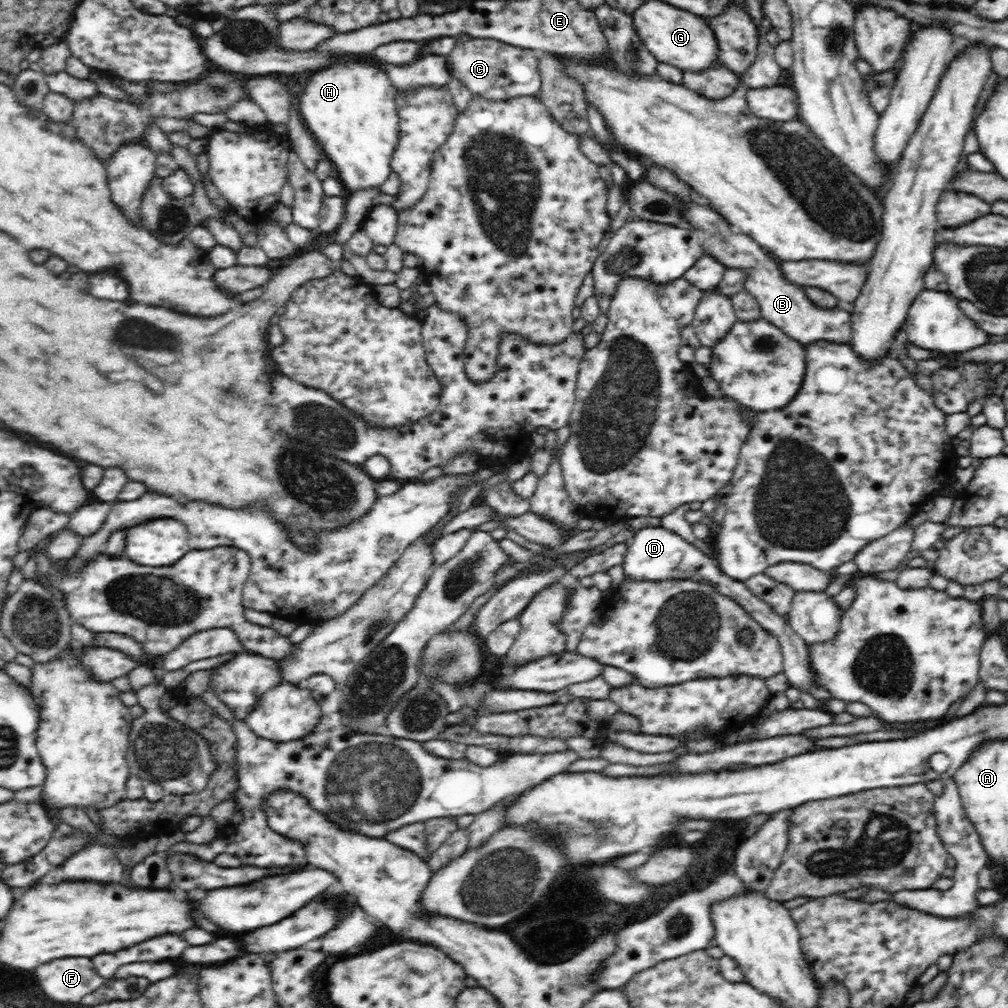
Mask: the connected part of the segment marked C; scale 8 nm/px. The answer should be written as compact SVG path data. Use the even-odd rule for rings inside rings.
M471 38L468 42L456 41L456 48L450 52L449 62L451 63L452 77L462 82L473 96L482 96L487 100L510 100L518 96L535 96L541 91L542 78L539 72L539 60L537 52L510 46L494 39Z

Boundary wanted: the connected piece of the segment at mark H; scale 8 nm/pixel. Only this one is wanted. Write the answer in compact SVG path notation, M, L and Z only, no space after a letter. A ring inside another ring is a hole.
M349 55L354 60L336 63L309 76L306 87L300 96L300 116L308 130L316 137L327 159L337 170L337 178L351 194L358 189L373 189L389 178L392 154L396 152L399 133L399 118L395 103L395 87L377 61L362 60Z

